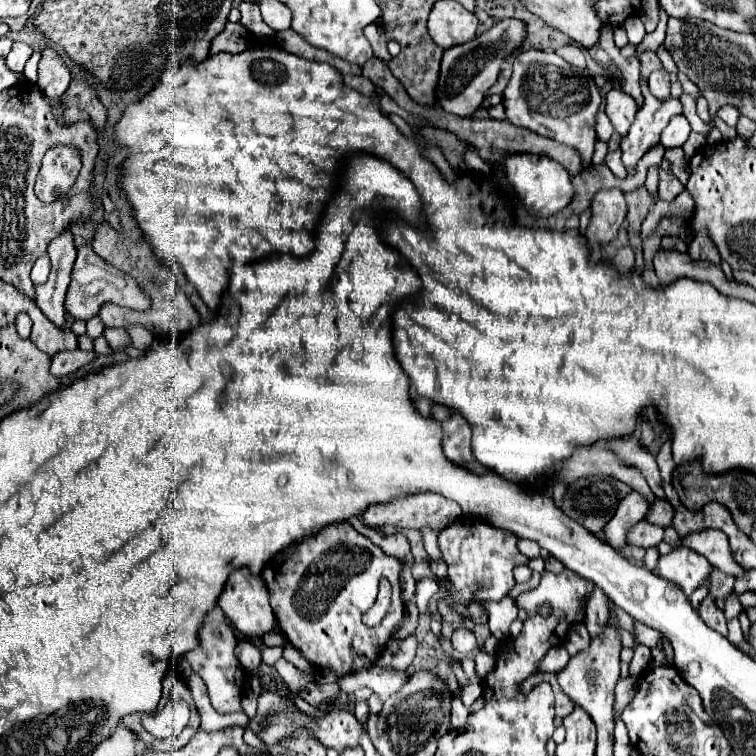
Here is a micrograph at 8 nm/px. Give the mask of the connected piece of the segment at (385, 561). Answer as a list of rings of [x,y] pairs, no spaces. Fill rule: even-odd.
[[[348,522],[332,524],[274,556],[262,570],[262,580],[270,590],[270,606],[286,640],[320,670],[332,670],[346,676],[372,668],[384,652],[394,628],[404,620],[406,606],[402,600],[400,572],[404,564],[388,556],[380,546],[354,530]],[[386,576],[392,582],[392,604],[386,618],[374,628],[364,626],[362,616],[374,606],[378,580]]]

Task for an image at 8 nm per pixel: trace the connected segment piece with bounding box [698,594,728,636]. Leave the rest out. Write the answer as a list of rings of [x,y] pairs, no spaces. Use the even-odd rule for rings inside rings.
[[[708,594],[708,596],[702,600],[702,604],[700,604],[700,608],[698,608],[698,614],[700,614],[700,618],[704,620],[704,624],[706,624],[706,626],[714,628],[714,630],[716,630],[716,632],[720,632],[722,636],[728,636],[724,612],[716,606],[716,602],[714,602],[714,596],[712,596],[712,594]]]

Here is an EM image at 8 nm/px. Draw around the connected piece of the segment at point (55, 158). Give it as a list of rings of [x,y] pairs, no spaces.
[[[58,144],[42,158],[42,168],[36,178],[36,196],[44,202],[62,198],[76,182],[82,168],[80,152],[68,144]]]

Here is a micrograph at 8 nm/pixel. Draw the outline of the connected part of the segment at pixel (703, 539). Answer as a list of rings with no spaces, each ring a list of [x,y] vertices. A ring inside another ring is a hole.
[[[720,530],[696,532],[694,536],[686,536],[686,540],[680,540],[680,546],[688,546],[698,554],[706,556],[708,562],[720,568],[724,574],[730,574],[734,578],[742,578],[746,574],[746,570],[732,558],[728,536]]]

